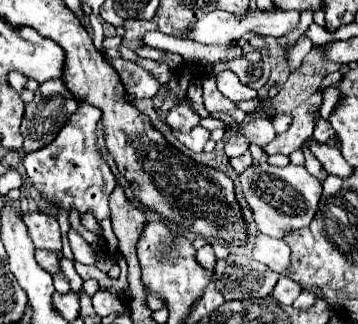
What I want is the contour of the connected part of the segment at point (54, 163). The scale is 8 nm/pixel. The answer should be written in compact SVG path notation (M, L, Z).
M79 101L77 113L69 117L63 125L61 133L45 145L45 149L37 149L37 153L27 153L23 159L29 181L41 191L43 199L59 201L63 209L77 209L81 215L91 211L99 221L111 215L109 211L109 193L115 187L115 175L111 173L107 161L99 153L97 147L97 123L101 119L101 109L89 105L87 101Z

